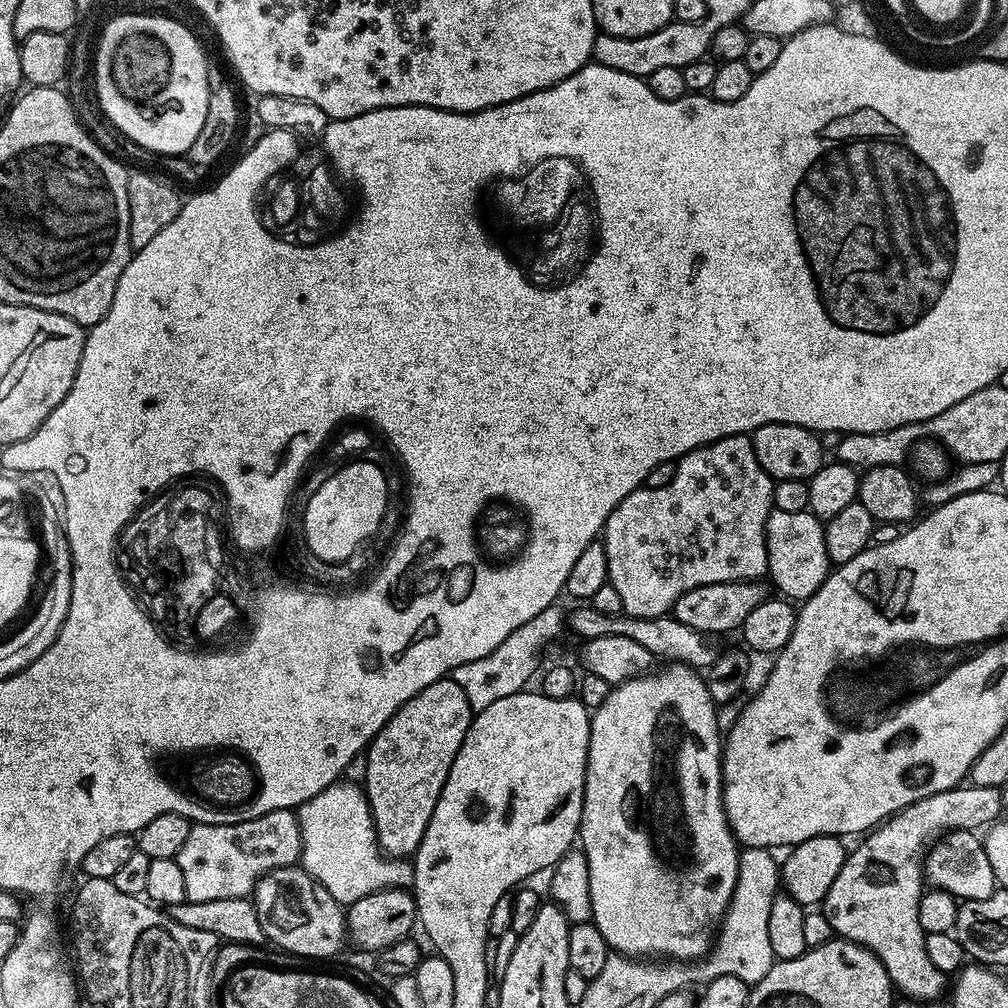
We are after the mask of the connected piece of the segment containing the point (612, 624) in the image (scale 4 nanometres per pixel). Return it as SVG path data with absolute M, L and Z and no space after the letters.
M576 606L573 612L569 611L566 616L566 628L570 633L580 636L581 641L602 638L603 636L617 636L618 638L630 638L638 642L638 646L646 646L654 658L660 656L664 662L686 664L690 668L704 670L711 666L718 655L717 649L712 649L712 644L703 632L696 632L690 626L678 622L671 614L655 616L654 618L634 618L623 614L611 616L599 613L591 606Z

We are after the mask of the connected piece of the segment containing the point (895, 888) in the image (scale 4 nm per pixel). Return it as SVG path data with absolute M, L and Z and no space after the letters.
M968 782L958 788L942 790L942 794L930 794L926 798L915 800L913 804L906 806L901 812L895 812L883 824L873 828L859 841L861 844L853 852L851 849L845 855L842 870L838 870L834 886L830 886L822 901L822 913L829 920L837 937L853 940L855 944L869 948L878 957L882 966L886 966L886 974L892 979L893 989L899 995L901 992L904 998L927 1002L938 999L946 992L946 973L938 970L938 966L934 966L934 962L930 962L929 956L926 955L926 929L922 922L918 922L918 906L926 888L924 858L928 855L929 848L945 832L980 830L997 823L1001 816L1000 788L978 786Z

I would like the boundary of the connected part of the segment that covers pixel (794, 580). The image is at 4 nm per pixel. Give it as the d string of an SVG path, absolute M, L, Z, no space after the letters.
M773 507L764 531L766 554L768 555L768 576L773 589L781 597L792 602L810 599L824 584L830 571L830 561L826 554L824 524L813 512L790 514L787 510Z

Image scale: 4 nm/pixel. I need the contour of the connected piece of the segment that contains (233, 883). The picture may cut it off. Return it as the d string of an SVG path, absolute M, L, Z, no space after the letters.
M283 808L237 824L193 823L186 843L182 850L178 850L175 859L178 866L182 866L186 881L186 900L190 902L218 902L222 898L251 897L255 893L256 883L267 872L291 868L300 860L300 817L293 809Z

